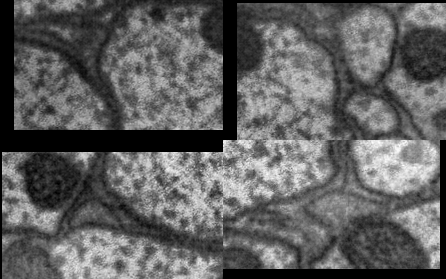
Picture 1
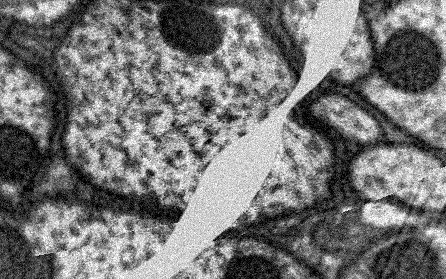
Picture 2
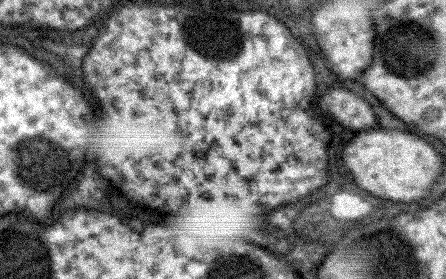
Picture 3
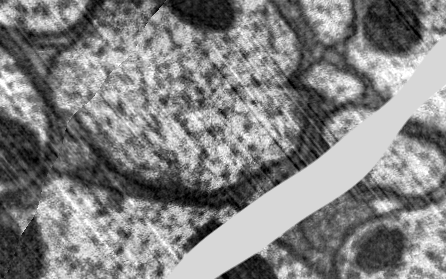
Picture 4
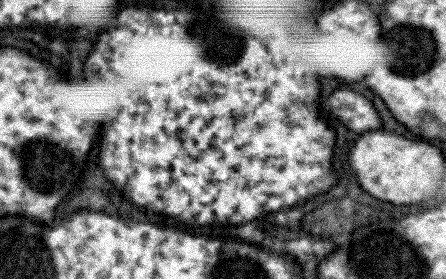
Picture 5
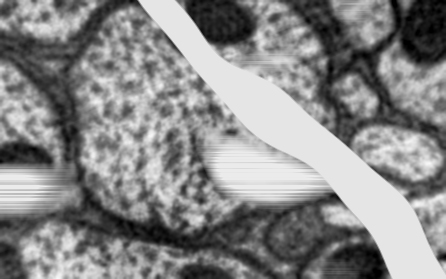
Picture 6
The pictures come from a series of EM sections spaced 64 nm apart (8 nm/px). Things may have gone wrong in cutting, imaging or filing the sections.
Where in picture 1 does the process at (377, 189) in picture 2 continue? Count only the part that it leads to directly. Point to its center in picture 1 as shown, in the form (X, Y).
(395, 164)

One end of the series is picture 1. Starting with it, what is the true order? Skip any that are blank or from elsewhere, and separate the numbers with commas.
1, 5, 3, 2, 6, 4

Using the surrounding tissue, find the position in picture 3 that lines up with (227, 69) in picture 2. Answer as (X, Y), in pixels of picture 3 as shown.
(246, 72)

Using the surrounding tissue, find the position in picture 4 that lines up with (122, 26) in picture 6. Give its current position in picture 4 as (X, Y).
(116, 19)

